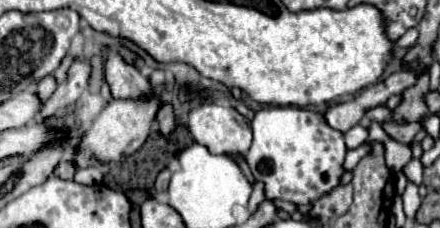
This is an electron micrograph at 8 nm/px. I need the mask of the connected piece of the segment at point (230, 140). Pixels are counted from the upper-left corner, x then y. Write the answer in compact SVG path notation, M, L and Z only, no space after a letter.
M203 102L189 112L187 130L197 144L209 148L211 154L247 154L251 146L251 122L235 108L227 108L215 102Z

